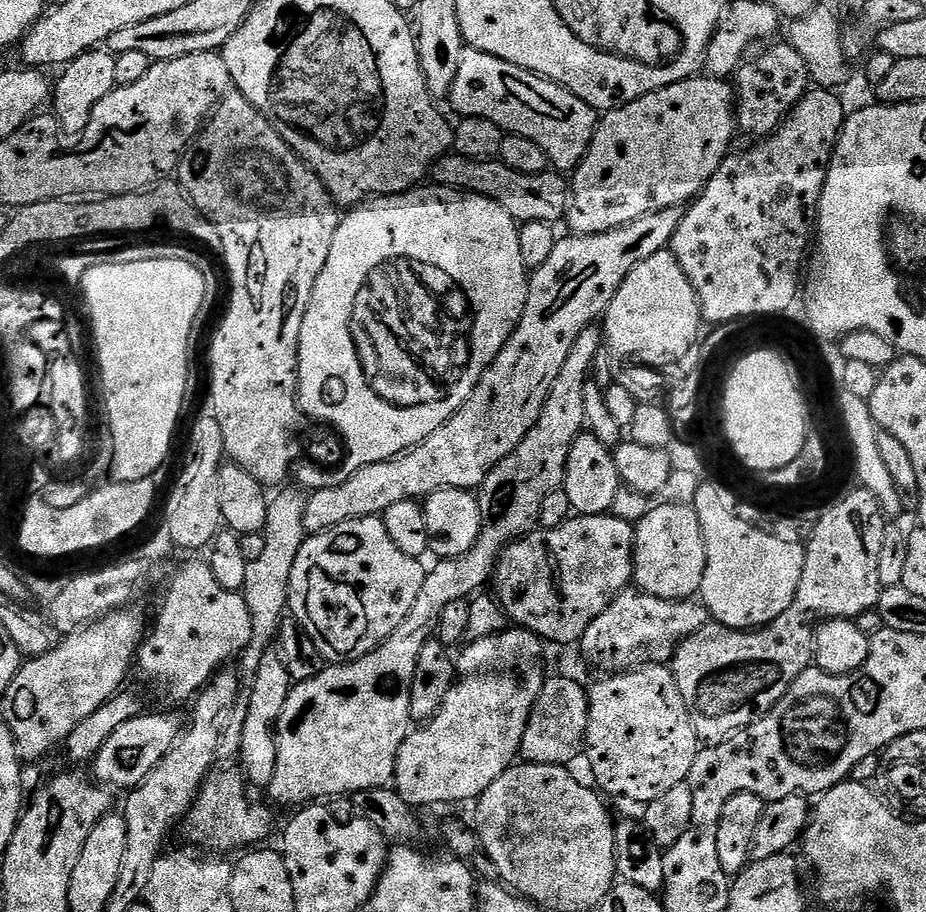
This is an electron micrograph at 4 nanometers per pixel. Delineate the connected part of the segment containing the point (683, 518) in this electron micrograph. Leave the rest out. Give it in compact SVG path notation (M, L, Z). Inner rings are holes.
M656 504L649 507L634 531L636 543L632 546L632 562L635 587L654 598L693 599L699 593L706 574L706 546L695 510L686 505Z

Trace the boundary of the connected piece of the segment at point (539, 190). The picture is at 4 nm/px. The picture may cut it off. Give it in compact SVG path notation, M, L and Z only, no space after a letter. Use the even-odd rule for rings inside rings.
M449 154L447 156L441 156L432 165L430 176L439 187L451 188L454 192L463 192L474 196L485 196L494 202L498 202L498 206L502 206L502 210L506 210L506 214L513 216L517 222L523 222L525 224L542 222L543 224L556 226L559 225L559 220L561 223L565 219L568 210L570 184L567 179L563 180L560 177L563 175L556 170L539 172L538 174L522 174L518 170L510 170L510 166L500 163L499 159L496 158L491 160L471 160L468 156Z

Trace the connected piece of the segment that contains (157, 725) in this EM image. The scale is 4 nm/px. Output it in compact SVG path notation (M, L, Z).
M156 712L153 716L142 714L138 718L130 718L130 722L122 722L110 738L98 750L95 760L91 761L91 775L95 777L101 785L109 789L124 788L131 790L142 783L147 776L166 758L166 754L176 745L176 739L180 737L182 731L182 720L176 716L171 716L168 712Z

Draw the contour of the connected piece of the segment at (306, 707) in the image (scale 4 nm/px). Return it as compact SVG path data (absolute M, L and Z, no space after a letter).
M588 327L578 334L578 340L570 350L570 358L566 358L566 366L562 366L552 392L538 414L538 422L534 422L526 438L518 442L515 450L501 464L492 467L478 489L482 514L478 542L466 554L437 559L436 565L425 571L422 590L418 590L418 599L414 606L410 606L410 614L406 614L406 618L398 622L398 630L394 630L394 634L390 634L386 642L382 642L370 654L349 664L325 667L314 678L293 683L292 693L286 698L286 706L282 710L280 721L276 723L278 758L274 766L274 778L266 790L267 795L272 795L273 805L300 806L305 802L315 801L312 800L315 796L351 797L358 792L369 792L371 788L389 787L393 783L398 750L414 724L410 714L410 690L414 682L414 670L418 666L418 654L422 654L422 646L437 631L442 610L450 606L450 602L468 600L477 595L483 589L480 587L487 580L489 583L493 579L496 561L501 552L512 541L533 531L534 525L540 519L540 507L546 494L557 491L563 485L568 448L586 428L584 386L589 383L592 363L601 347L602 332L599 327Z

